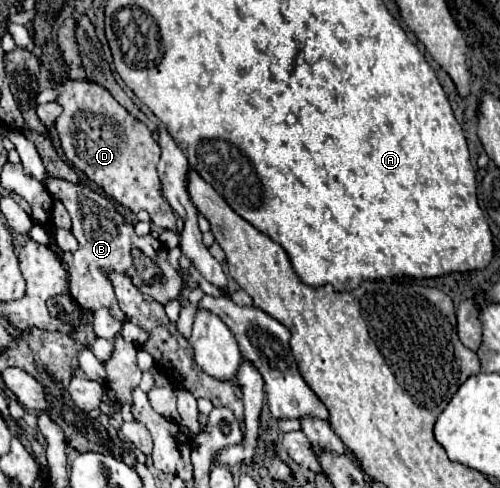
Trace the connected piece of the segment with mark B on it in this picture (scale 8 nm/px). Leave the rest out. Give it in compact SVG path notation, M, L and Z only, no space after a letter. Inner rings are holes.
M47 178L45 186L47 186L47 190L53 198L63 202L63 206L67 208L67 212L73 220L71 232L77 238L79 248L77 248L77 252L63 256L63 264L67 266L67 272L69 272L69 294L73 296L73 300L79 306L83 306L87 310L99 310L99 308L107 306L107 310L111 310L111 314L115 314L115 318L121 320L123 314L121 314L121 308L115 300L113 284L107 278L107 272L119 272L119 274L129 276L139 292L151 296L161 306L165 306L171 300L177 300L177 296L181 292L181 286L183 286L183 280L181 280L181 274L169 264L167 248L157 238L153 238L151 234L137 236L133 232L133 226L129 226L123 220L123 216L115 210L111 200L105 198L103 194L99 194L97 190L89 188L89 186L71 184L71 182L65 182L65 180L55 180L55 178ZM133 248L139 248L145 256L149 256L161 268L161 272L165 276L165 284L155 282L151 286L145 286L139 280L137 270L133 266L133 258L131 258Z

